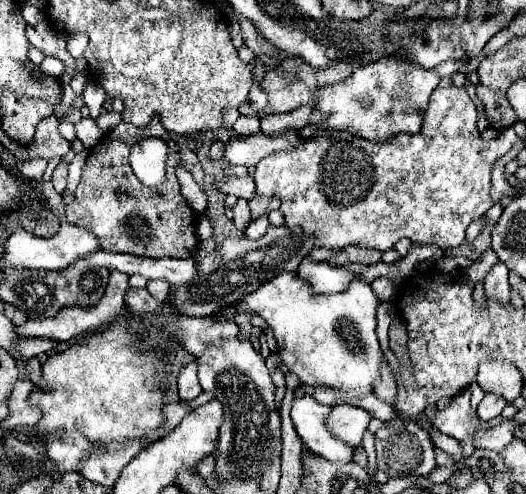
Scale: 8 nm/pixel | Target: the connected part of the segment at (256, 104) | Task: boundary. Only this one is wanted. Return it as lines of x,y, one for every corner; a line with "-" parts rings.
254,77
254,85
252,85
252,89
250,89
250,97
248,97
248,101
244,101
244,103
238,107
238,111
240,111
242,115
252,117
252,115
262,113
262,111
266,109
266,105
268,105
268,95
266,95
266,91
260,87
260,83
258,83
256,77

